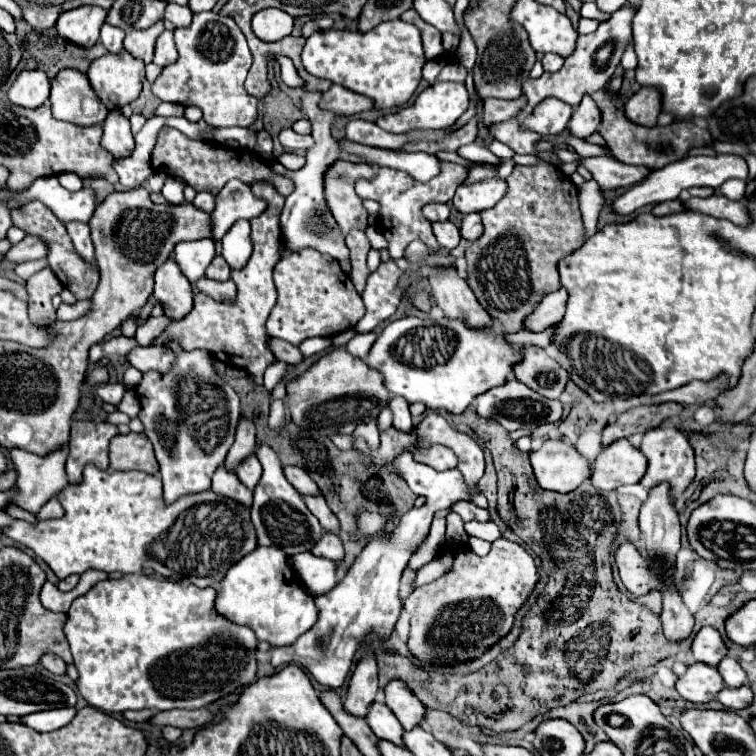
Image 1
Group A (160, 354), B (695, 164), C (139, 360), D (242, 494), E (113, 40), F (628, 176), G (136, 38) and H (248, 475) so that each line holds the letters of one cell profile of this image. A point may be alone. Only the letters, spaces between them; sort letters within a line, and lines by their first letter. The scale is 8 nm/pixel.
A C
B
D
E
F
G
H

